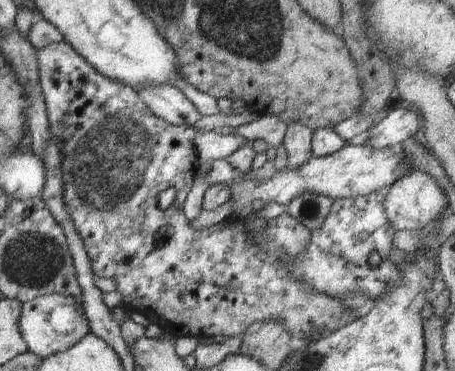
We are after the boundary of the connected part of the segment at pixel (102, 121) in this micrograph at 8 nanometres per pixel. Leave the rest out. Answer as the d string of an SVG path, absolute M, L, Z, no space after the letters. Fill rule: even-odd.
M64 40L58 43L49 43L47 47L41 47L37 51L38 71L40 76L40 85L47 107L47 116L50 126L50 133L55 137L55 143L61 145L61 172L63 183L63 196L66 211L69 213L70 219L83 243L85 252L87 253L91 270L95 278L115 279L117 281L117 289L123 295L123 303L121 307L128 313L141 313L145 315L152 323L159 325L164 332L172 338L181 338L191 335L193 337L211 337L211 336L242 336L245 329L249 325L259 323L261 321L277 321L289 331L291 339L295 344L300 342L303 337L307 337L311 331L319 331L319 329L327 329L327 331L335 332L339 328L343 328L349 323L353 323L355 319L359 319L366 308L349 309L345 305L339 303L339 299L327 297L327 295L319 295L317 291L309 289L303 281L295 279L289 273L289 263L291 257L295 259L295 255L303 253L307 249L309 243L310 232L307 227L304 227L290 217L288 213L281 215L275 219L269 220L265 225L261 235L255 235L253 231L249 233L245 227L244 221L229 221L222 224L195 231L190 221L184 215L184 203L188 193L190 192L194 178L199 174L199 163L197 155L194 154L193 137L195 129L189 126L173 126L163 119L160 119L152 113L151 109L139 99L137 92L119 81L111 81L109 77L105 77L103 73L98 73L93 65L89 65L79 53L69 43ZM173 187L177 195L175 201L168 209L163 210L158 207L157 196L165 189Z

